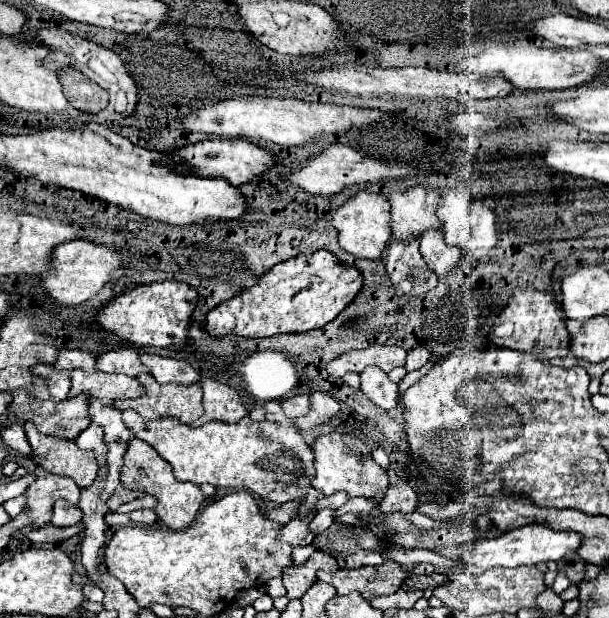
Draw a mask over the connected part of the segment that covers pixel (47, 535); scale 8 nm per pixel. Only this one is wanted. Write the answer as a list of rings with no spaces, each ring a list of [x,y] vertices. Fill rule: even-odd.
[[[83,522],[75,524],[75,526],[69,526],[69,528],[57,528],[57,526],[43,526],[43,528],[37,528],[37,530],[31,530],[27,532],[27,538],[31,542],[39,542],[39,544],[45,544],[45,542],[51,542],[51,544],[57,544],[57,542],[63,542],[71,536],[75,536],[77,532],[81,532],[84,529]]]

